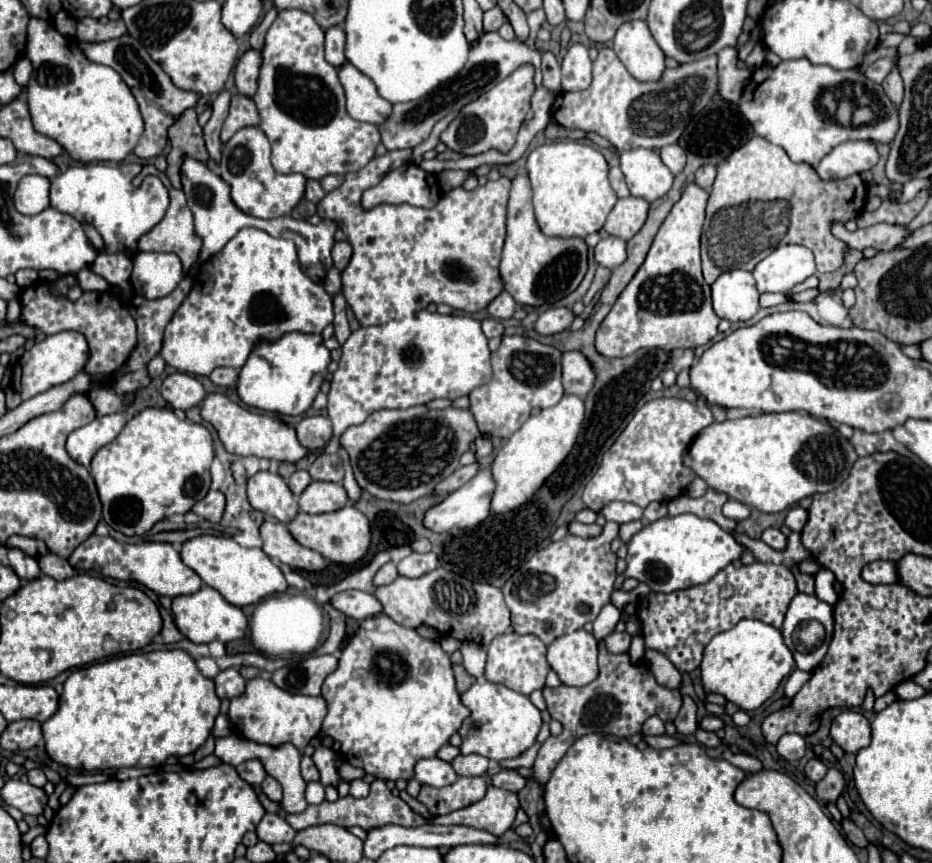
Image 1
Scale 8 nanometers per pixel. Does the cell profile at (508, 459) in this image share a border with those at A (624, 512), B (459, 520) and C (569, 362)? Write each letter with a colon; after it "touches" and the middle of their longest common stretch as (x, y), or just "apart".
A: apart
B: touches (495, 486)
C: touches (575, 394)

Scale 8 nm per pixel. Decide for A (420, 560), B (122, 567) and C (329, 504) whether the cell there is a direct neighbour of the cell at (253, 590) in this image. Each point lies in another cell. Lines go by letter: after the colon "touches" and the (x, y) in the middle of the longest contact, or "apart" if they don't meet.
A: apart
B: touches (190, 568)
C: apart

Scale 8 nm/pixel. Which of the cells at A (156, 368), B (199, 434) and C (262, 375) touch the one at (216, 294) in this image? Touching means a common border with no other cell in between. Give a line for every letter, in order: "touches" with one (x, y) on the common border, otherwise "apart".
A: touches (163, 358)
B: apart
C: touches (277, 339)

